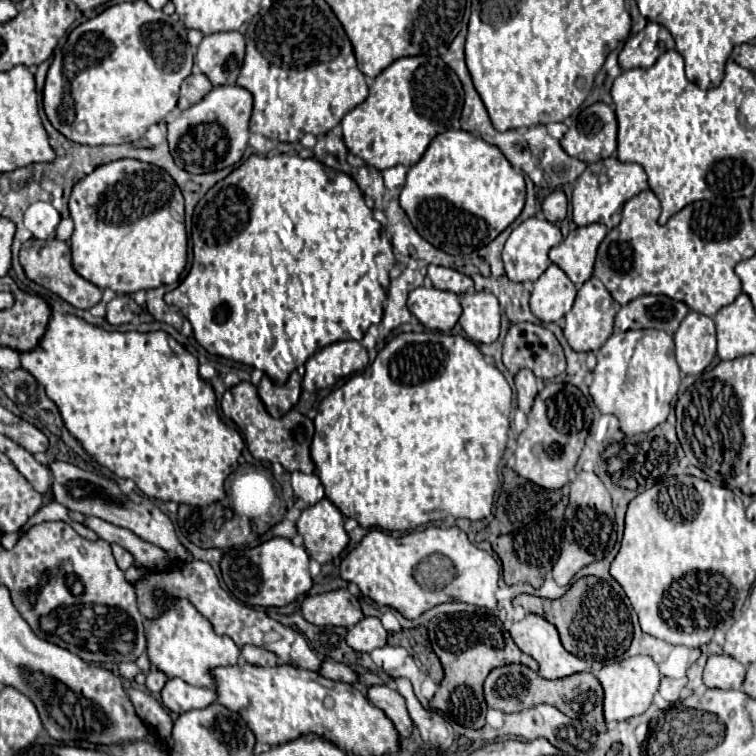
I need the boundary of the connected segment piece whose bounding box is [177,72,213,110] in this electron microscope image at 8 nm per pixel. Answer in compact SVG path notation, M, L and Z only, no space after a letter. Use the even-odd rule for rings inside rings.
M193 72L181 86L181 96L179 96L179 108L187 110L189 106L197 104L209 90L211 90L211 82L205 78L205 74L201 72Z

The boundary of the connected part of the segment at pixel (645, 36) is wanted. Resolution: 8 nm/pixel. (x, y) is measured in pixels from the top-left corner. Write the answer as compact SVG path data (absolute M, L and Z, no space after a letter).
M647 24L641 32L630 36L619 54L619 64L623 70L629 68L649 68L665 52L675 48L675 42L659 24Z

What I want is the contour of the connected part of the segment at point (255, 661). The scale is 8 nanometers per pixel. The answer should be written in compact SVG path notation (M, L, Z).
M243 646L241 656L253 666L275 666L277 664L277 656L259 646Z

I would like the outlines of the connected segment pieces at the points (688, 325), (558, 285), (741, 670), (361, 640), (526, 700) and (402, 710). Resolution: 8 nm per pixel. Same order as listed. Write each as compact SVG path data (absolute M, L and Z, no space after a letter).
M689 312L675 332L675 356L683 374L701 374L715 356L715 322Z
M551 264L533 284L531 312L541 322L557 322L571 310L575 294L569 276L557 264Z
M727 654L709 656L703 672L703 682L707 688L739 690L745 680L745 666Z
M365 616L349 628L347 644L357 652L371 652L373 648L381 648L387 644L387 630L383 628L379 618Z
M509 664L495 668L485 680L485 700L489 708L497 708L501 712L517 712L523 708L533 708L537 704L551 704L573 720L585 720L595 726L597 732L605 732L603 720L603 688L599 680L591 672L573 674L569 678L545 680L531 668L523 664Z
M375 684L375 686L367 688L367 700L385 712L385 716L395 724L397 732L403 738L411 736L411 732L413 732L413 720L409 718L405 700L401 698L401 694L397 690L393 690L389 686Z

